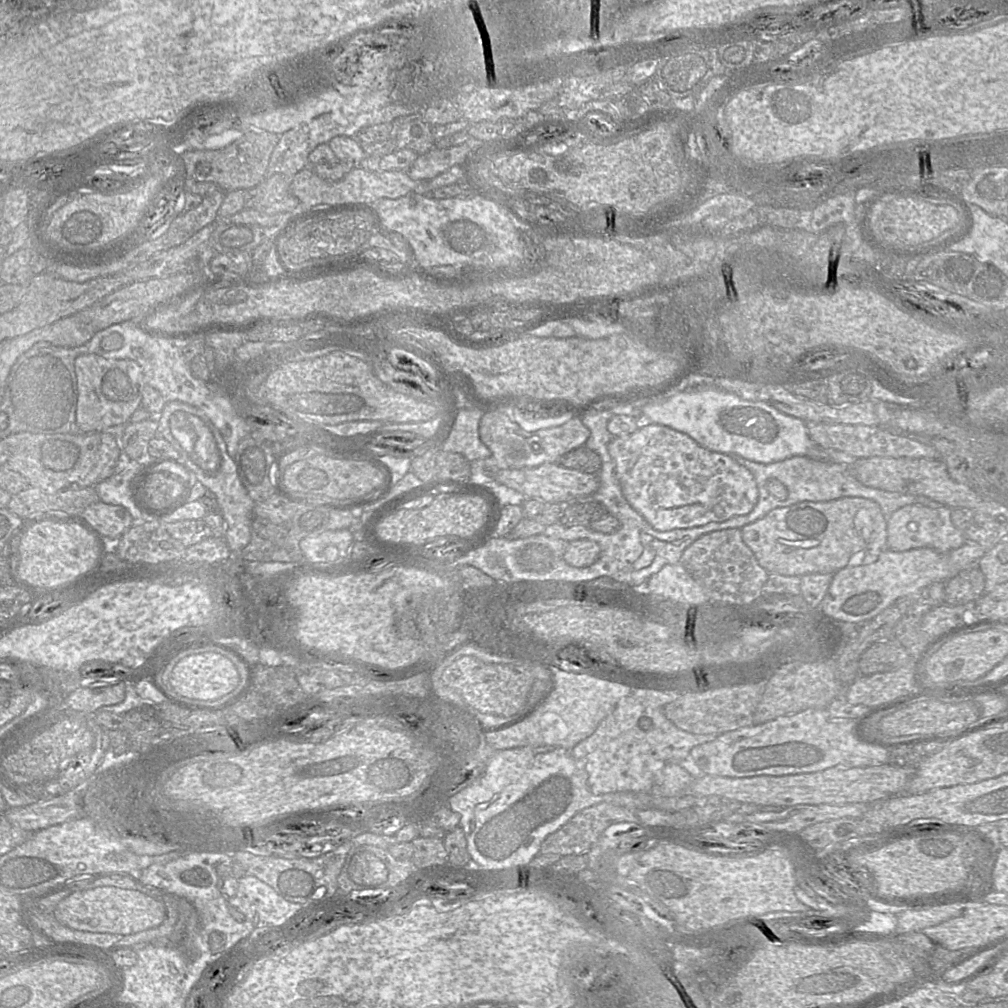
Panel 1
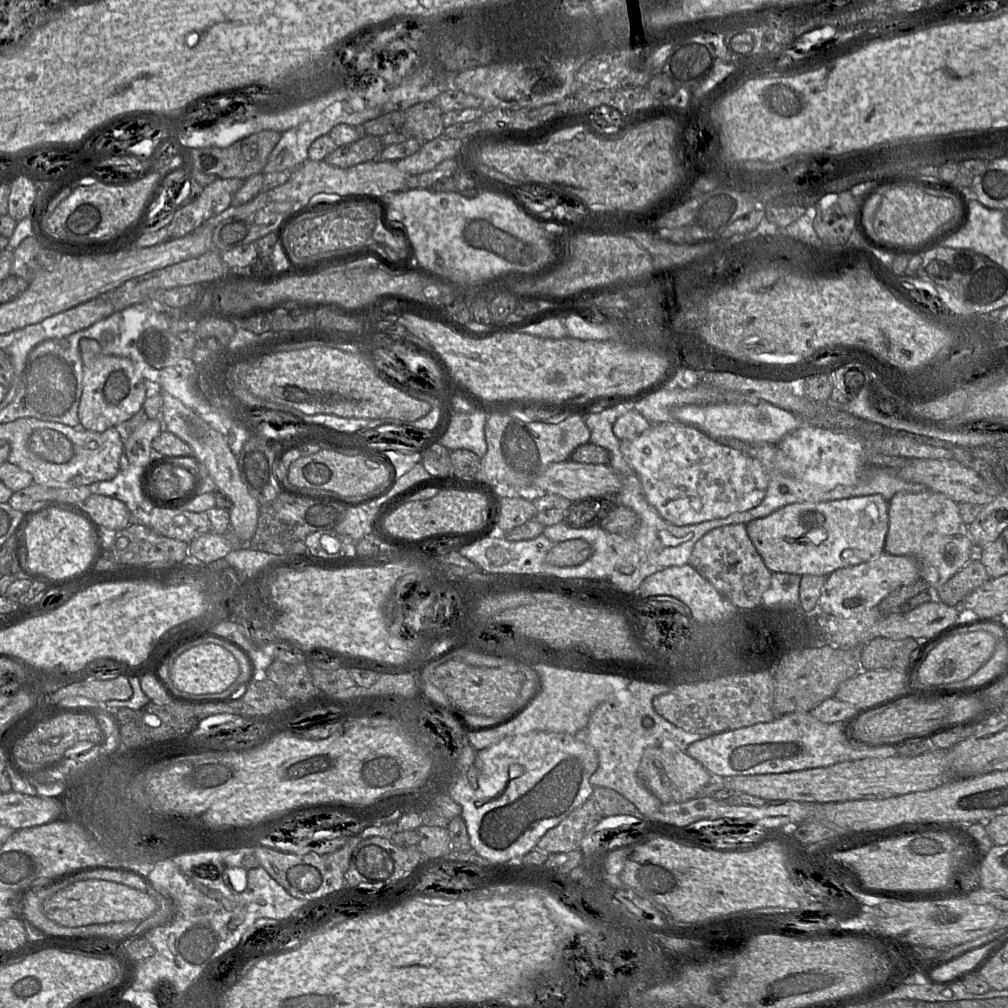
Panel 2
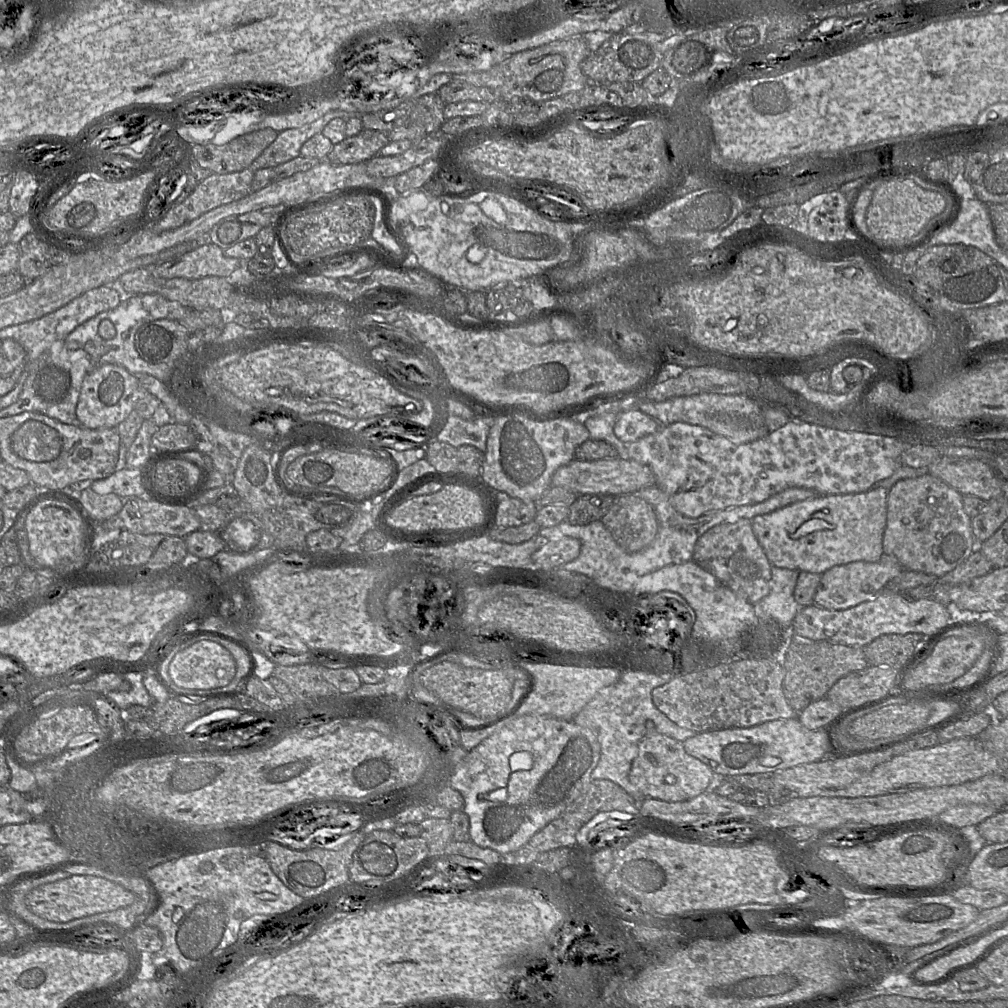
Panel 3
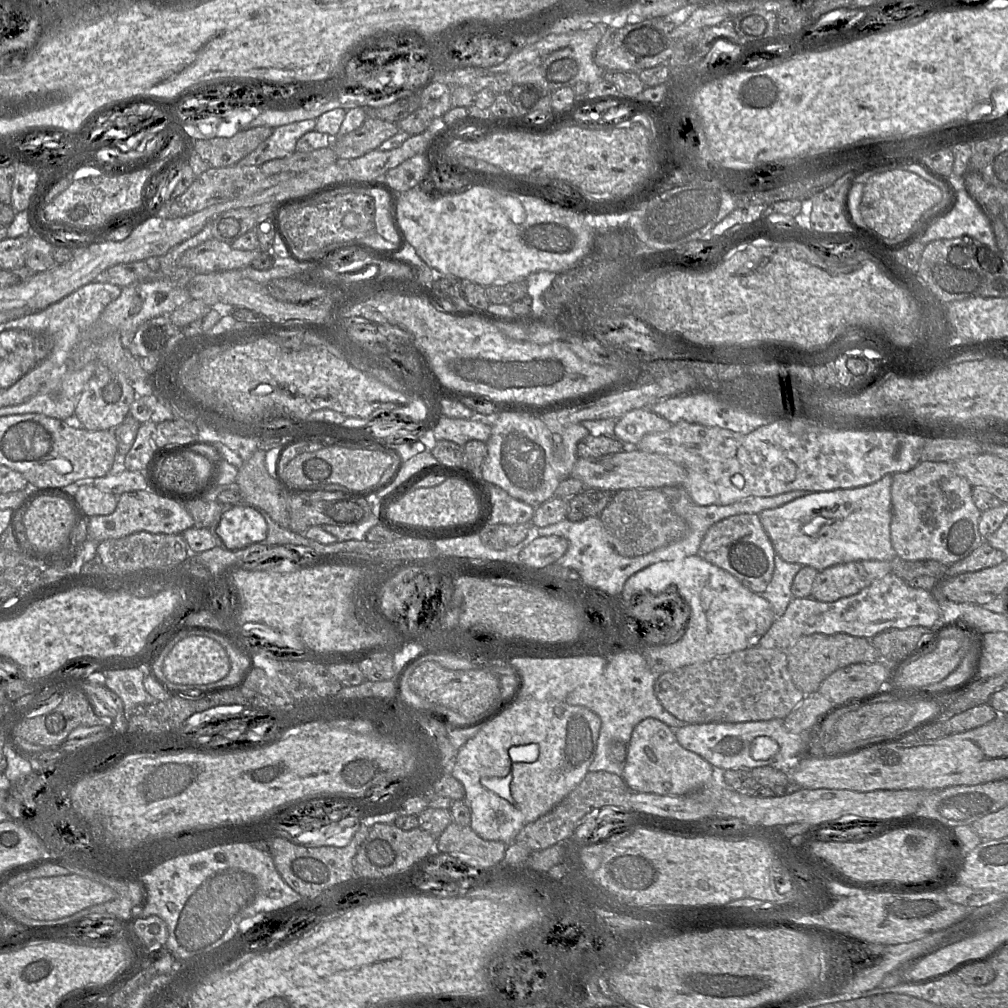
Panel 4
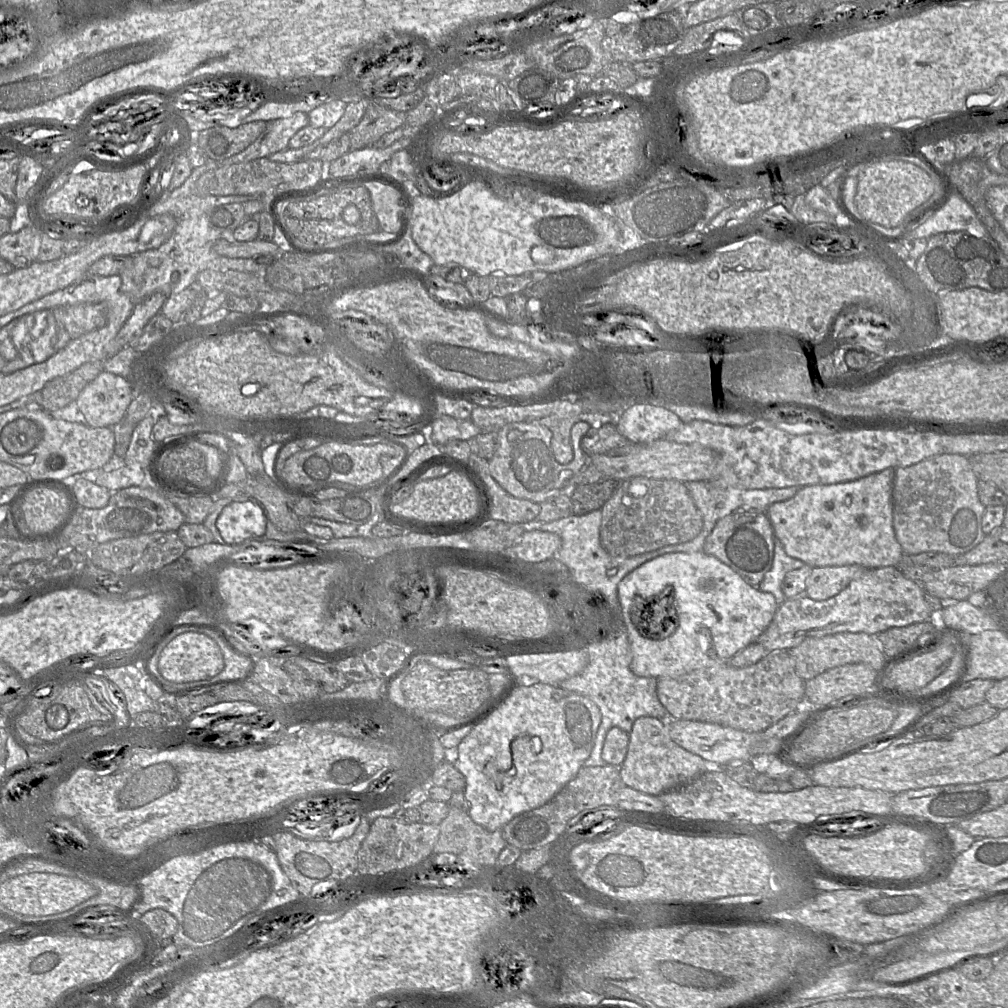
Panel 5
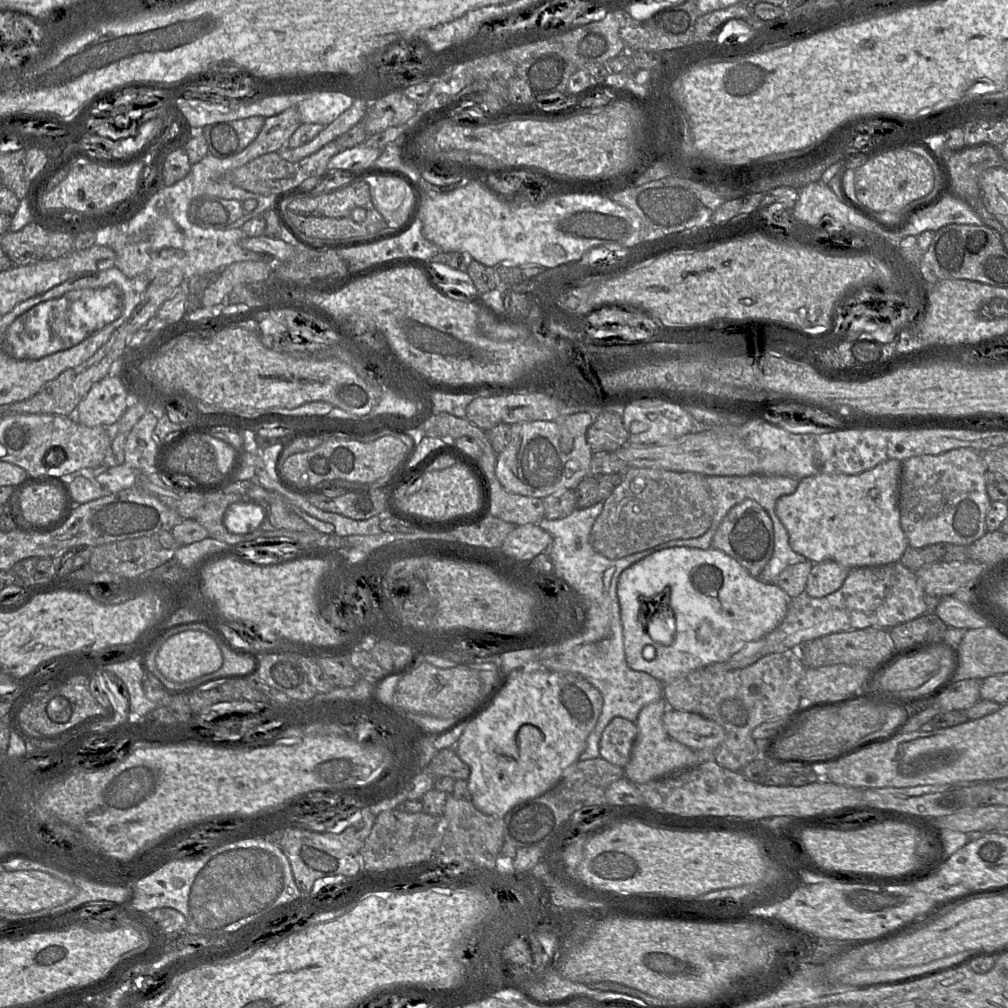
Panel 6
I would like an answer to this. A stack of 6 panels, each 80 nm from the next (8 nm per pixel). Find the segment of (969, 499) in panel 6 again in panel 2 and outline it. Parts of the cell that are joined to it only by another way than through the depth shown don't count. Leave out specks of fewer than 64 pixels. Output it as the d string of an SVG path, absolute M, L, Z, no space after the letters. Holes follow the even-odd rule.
M925 490L921 493L898 492L888 502L888 532L884 552L895 556L911 556L920 563L920 578L935 593L975 556L969 527L959 514L958 503L946 495Z

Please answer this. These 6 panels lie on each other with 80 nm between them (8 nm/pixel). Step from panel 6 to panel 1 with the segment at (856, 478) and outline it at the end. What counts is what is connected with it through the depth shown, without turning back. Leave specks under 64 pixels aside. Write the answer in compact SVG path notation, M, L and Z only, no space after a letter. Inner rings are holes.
M842 497L830 501L802 501L778 507L741 528L743 542L768 573L802 576L808 573L835 573L847 566L874 561L887 549L887 521L880 506L866 498Z

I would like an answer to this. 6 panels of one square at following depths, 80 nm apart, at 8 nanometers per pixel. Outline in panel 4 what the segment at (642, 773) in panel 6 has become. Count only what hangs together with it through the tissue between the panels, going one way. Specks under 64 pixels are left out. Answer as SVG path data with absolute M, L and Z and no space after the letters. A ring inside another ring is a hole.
M646 718L638 723L627 746L623 779L631 791L659 795L679 796L696 792L716 780L717 770L698 754L683 748L677 741L675 730L660 720Z

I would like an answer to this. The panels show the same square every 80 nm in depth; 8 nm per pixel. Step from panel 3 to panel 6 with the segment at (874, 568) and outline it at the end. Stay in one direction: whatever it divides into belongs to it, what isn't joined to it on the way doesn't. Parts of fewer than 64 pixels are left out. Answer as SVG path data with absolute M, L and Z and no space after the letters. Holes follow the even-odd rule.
M833 561L813 563L805 593L814 598L832 594L843 585L851 570Z

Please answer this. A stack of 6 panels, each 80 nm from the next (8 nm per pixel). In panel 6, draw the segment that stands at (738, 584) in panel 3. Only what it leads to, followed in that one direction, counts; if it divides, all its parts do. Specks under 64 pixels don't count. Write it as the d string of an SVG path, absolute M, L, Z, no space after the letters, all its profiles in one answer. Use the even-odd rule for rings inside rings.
M745 500L734 506L723 518L711 548L718 549L743 566L752 576L758 577L771 558L774 549L774 530L767 511L754 500Z

